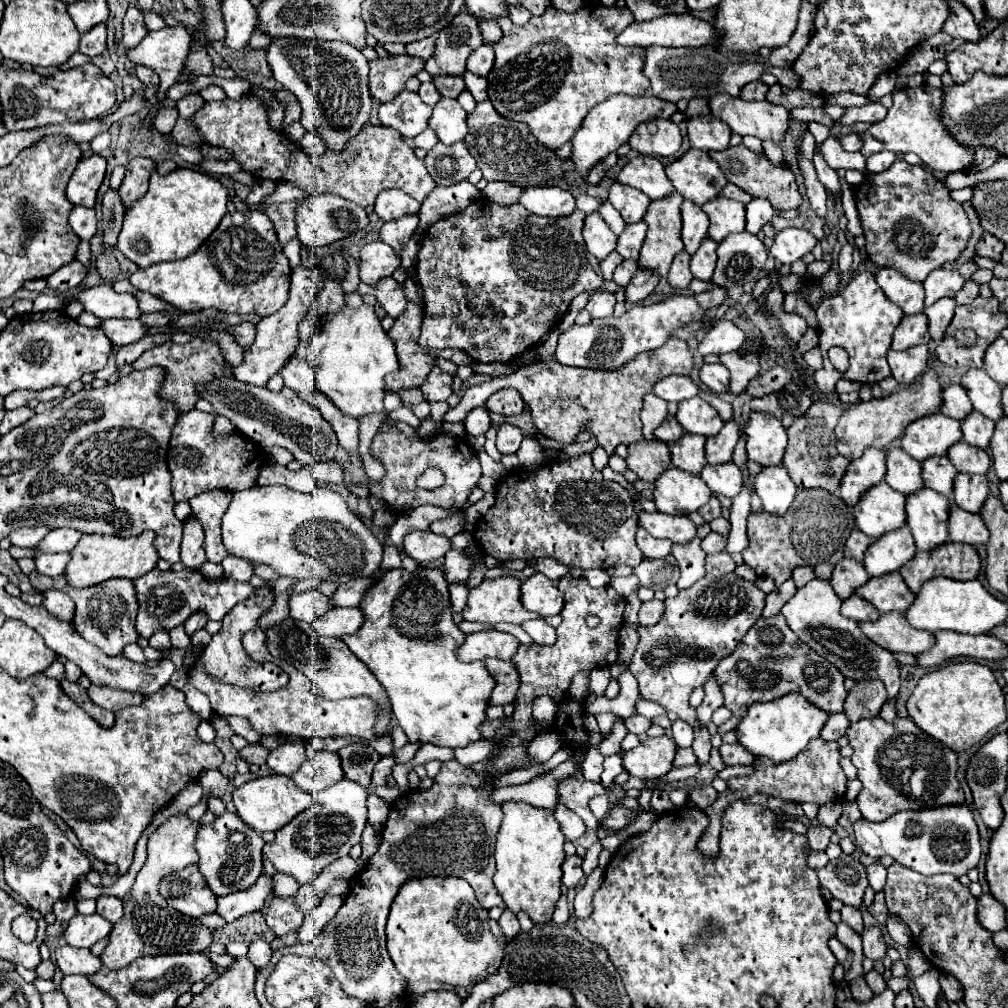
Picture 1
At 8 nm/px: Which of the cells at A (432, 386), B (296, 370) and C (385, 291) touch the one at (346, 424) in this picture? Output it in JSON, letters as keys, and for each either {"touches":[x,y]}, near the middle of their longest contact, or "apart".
{"A":"apart","B":{"touches":[312,396]},"C":"apart"}

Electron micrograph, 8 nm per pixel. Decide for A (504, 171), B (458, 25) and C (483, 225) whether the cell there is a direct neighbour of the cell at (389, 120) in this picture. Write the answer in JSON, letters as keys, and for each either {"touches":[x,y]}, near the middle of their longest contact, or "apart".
{"A":"apart","B":"apart","C":"apart"}

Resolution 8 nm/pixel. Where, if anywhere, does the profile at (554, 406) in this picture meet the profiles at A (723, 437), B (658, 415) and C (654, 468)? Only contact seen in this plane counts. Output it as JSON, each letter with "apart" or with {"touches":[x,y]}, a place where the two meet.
{"A":"apart","B":{"touches":[640,414]},"C":{"touches":[636,441]}}

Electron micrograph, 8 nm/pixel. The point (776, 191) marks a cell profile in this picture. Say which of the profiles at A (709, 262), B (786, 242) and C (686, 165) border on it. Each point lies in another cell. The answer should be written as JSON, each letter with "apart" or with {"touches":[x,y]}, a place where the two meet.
{"A":"apart","B":"apart","C":{"touches":[719,166]}}

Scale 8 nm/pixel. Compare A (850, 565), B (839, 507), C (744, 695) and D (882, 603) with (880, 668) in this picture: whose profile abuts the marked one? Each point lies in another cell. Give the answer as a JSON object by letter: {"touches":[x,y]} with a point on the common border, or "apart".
{"A":{"touches":[835,591]},"B":{"touches":[822,579]},"C":{"touches":[811,647]},"D":"apart"}

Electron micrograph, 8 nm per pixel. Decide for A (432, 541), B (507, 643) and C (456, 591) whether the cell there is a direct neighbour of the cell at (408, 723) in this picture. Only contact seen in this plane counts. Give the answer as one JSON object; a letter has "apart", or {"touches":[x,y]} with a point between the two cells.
{"A":{"touches":[429,563]},"B":{"touches":[461,659]},"C":{"touches":[449,598]}}

